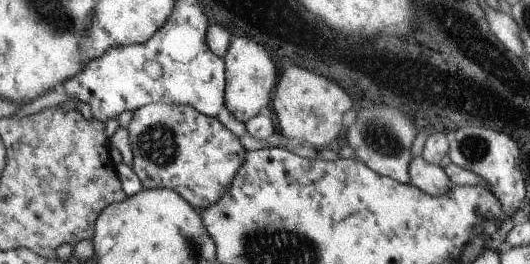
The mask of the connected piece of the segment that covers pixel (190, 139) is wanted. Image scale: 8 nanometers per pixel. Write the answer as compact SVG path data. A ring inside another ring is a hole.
M152 103L134 111L128 125L128 137L134 154L131 169L142 183L142 190L172 189L188 201L196 210L207 210L232 188L235 176L246 162L247 150L239 137L229 131L218 119L203 115L190 105Z

